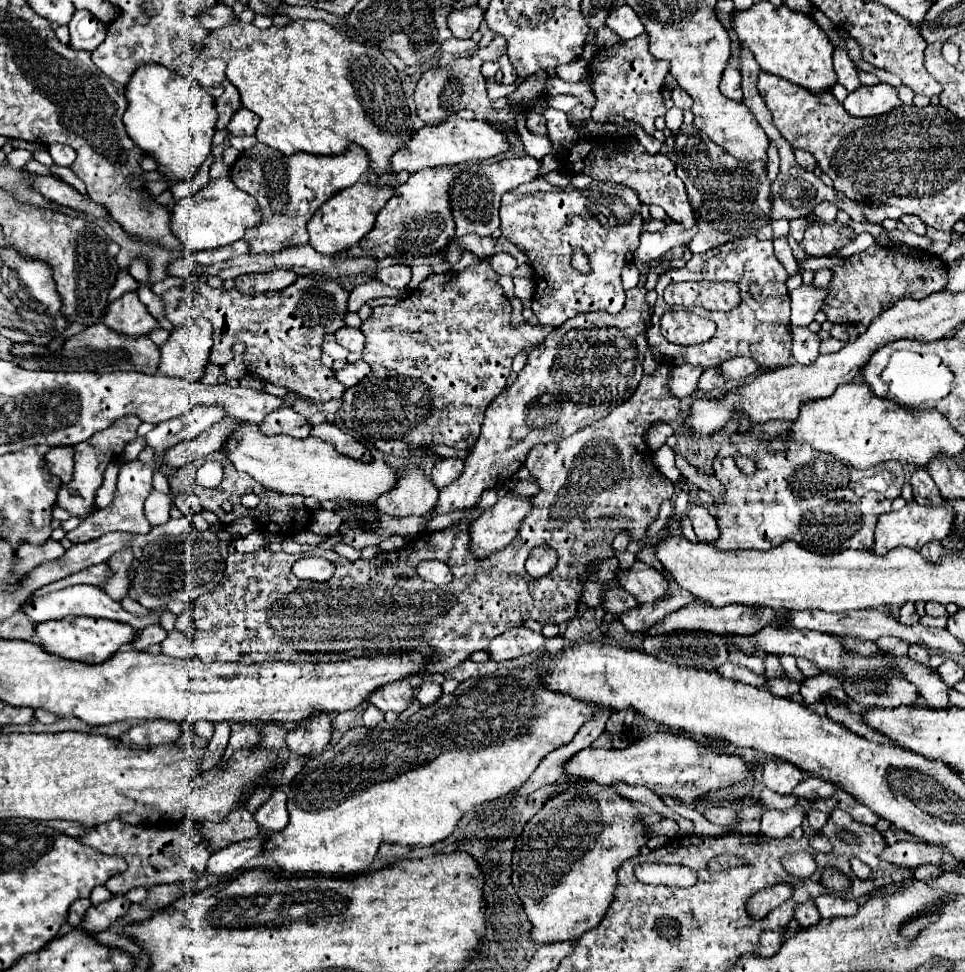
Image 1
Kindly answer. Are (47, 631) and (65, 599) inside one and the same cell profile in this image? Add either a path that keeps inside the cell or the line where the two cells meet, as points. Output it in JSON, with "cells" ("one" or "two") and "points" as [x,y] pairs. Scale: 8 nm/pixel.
{"cells":"two","points":[[35,625],[49,622],[50,620],[63,620],[64,618],[75,616],[115,620],[129,624],[132,628],[139,631]]}

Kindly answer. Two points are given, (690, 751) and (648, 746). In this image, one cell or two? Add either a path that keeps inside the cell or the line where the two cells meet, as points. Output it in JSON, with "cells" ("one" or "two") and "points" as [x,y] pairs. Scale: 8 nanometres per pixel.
{"cells":"one","points":[[669,748]]}

